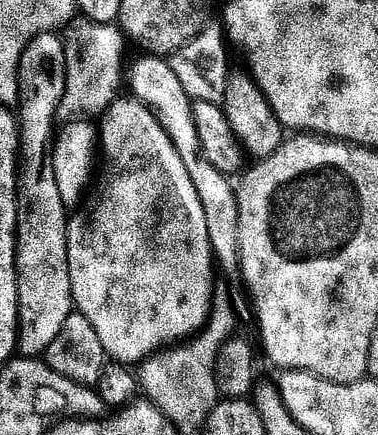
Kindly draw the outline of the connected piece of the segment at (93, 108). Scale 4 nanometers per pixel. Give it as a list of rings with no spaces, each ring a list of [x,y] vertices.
[[[76,17],[67,28],[63,41],[66,53],[66,93],[60,102],[59,114],[68,121],[103,116],[121,94],[120,62],[124,59],[125,36],[119,26]]]

